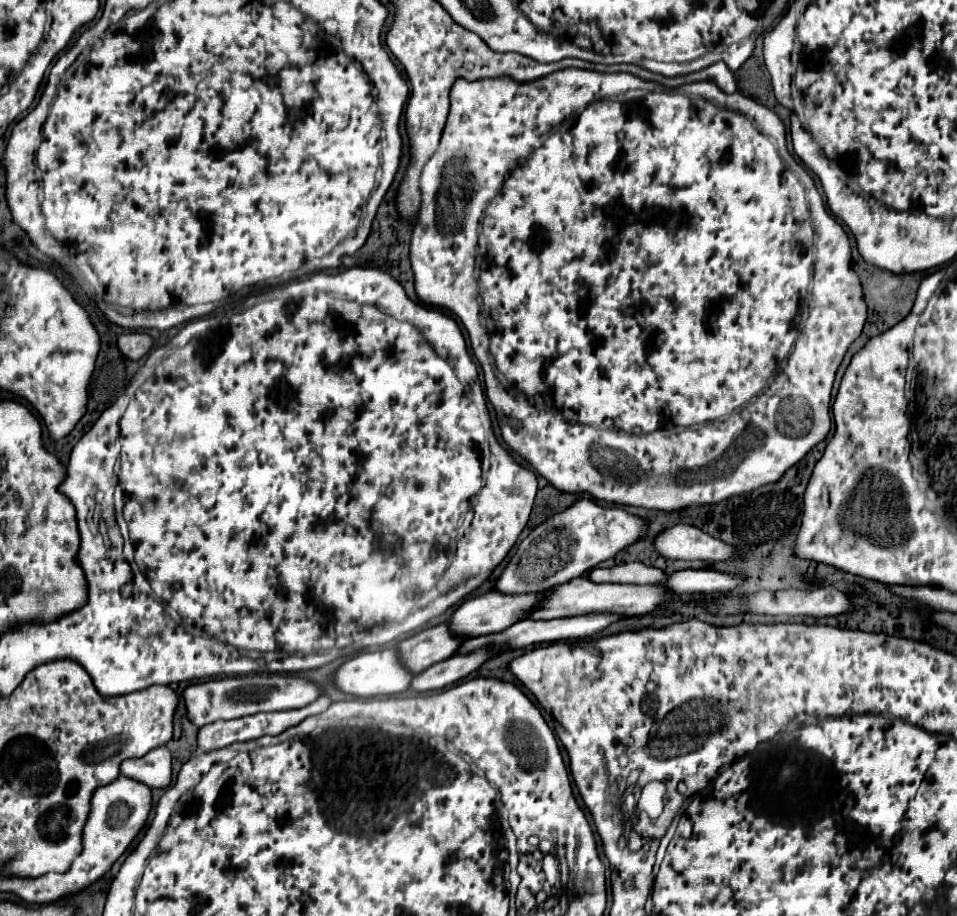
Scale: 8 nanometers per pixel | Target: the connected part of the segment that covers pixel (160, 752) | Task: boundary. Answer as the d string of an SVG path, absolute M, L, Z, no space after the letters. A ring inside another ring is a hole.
M166 746L154 748L142 758L122 762L122 774L148 788L168 788L172 782L172 756Z

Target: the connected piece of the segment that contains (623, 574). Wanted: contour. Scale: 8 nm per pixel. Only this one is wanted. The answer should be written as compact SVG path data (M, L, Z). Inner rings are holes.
M630 562L612 568L596 568L590 572L590 580L614 584L660 584L666 582L666 578L668 574L664 570L646 566L642 562Z

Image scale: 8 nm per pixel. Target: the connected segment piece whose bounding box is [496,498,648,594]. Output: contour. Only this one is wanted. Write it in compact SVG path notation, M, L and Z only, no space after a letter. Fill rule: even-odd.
M578 498L570 508L550 516L538 524L528 538L520 542L510 564L496 582L496 590L504 594L544 592L558 584L582 576L596 564L614 558L620 550L634 544L648 532L648 522L628 514L622 508L602 508L592 498Z

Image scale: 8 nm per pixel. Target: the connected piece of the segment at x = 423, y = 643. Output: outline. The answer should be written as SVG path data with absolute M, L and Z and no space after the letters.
M444 622L440 626L426 628L408 640L398 642L396 648L406 668L418 674L430 668L432 664L450 658L454 652L458 652L462 642L464 640L458 640L458 636L450 636L450 630L446 628L446 622Z

